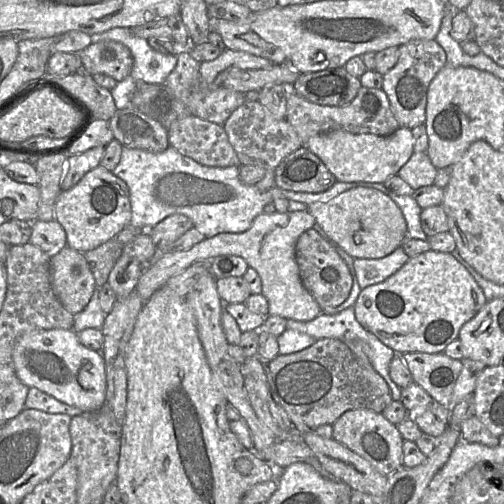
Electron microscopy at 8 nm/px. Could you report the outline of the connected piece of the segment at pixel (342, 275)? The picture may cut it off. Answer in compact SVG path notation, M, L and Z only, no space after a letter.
M317 224L299 236L295 254L304 287L318 303L322 312L330 314L330 310L347 300L353 282L357 280L353 268L354 258L331 242Z

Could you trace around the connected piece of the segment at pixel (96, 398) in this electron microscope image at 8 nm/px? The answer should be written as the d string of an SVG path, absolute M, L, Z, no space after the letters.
M72 329L35 330L23 335L13 349L17 377L55 399L84 412L99 410L106 403L105 361L100 351L83 346Z

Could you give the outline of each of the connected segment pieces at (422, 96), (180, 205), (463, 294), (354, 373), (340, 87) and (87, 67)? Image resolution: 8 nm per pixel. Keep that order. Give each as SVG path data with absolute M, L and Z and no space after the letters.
M435 39L412 40L398 48L398 61L393 68L383 74L381 89L387 94L400 126L411 129L425 123L429 85L435 75L447 64L447 59L444 49Z
M171 146L160 153L124 147L121 159L112 173L123 180L129 189L130 225L142 231L148 231L170 215L182 214L187 216L206 238L219 233L242 233L263 213L265 205L277 198L287 198L309 205L329 201L346 190L364 186L381 191L400 208L407 224L407 238L428 241L420 222L422 209L413 196L396 195L382 183L336 181L331 188L321 193L295 192L275 185L263 192L256 185L244 184L240 180L239 170L240 166L204 166L180 154Z
M429 250L417 256L411 257L408 261L393 275L388 277L381 283L373 284L363 288L353 305L354 313L357 321L369 332L374 334L383 344L393 349L396 354L404 354L407 352L423 352L423 353L441 353L447 345L457 340L461 327L470 319L472 319L480 309L487 303L487 299L482 288L475 281L468 270L459 263L452 253L437 252Z
M336 338L319 339L304 350L278 354L268 362L268 384L273 400L284 408L295 433L333 424L348 410L381 413L393 401L386 381L370 362L356 358L348 346Z
M344 67L324 69L316 72L300 73L292 87L306 100L327 106L341 107L348 105L362 87L358 77L349 74Z
M103 40L92 42L79 52L82 62L82 71L92 76L105 74L117 82L125 79L133 67L133 56L123 44Z

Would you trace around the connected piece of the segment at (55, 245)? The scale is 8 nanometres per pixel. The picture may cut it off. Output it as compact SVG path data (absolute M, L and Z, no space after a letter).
M41 221L31 223L31 236L29 242L49 256L58 253L67 246L66 233L57 221Z

